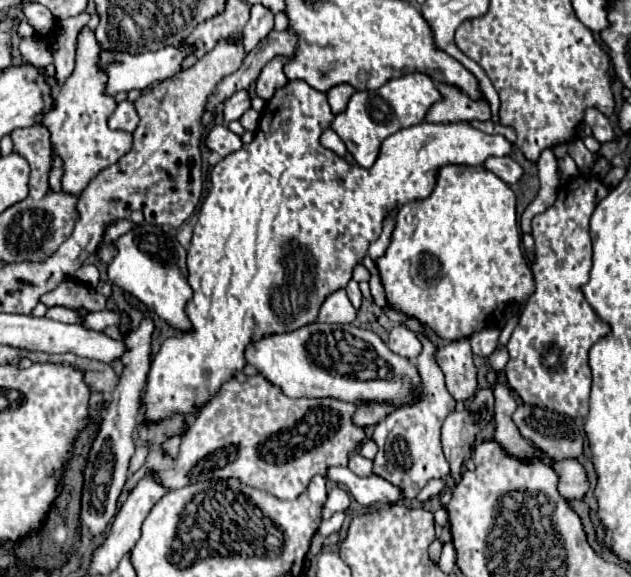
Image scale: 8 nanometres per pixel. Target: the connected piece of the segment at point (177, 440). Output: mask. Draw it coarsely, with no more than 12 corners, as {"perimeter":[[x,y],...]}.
{"perimeter":[[183,434],[167,438],[161,444],[167,456],[177,458]]}

